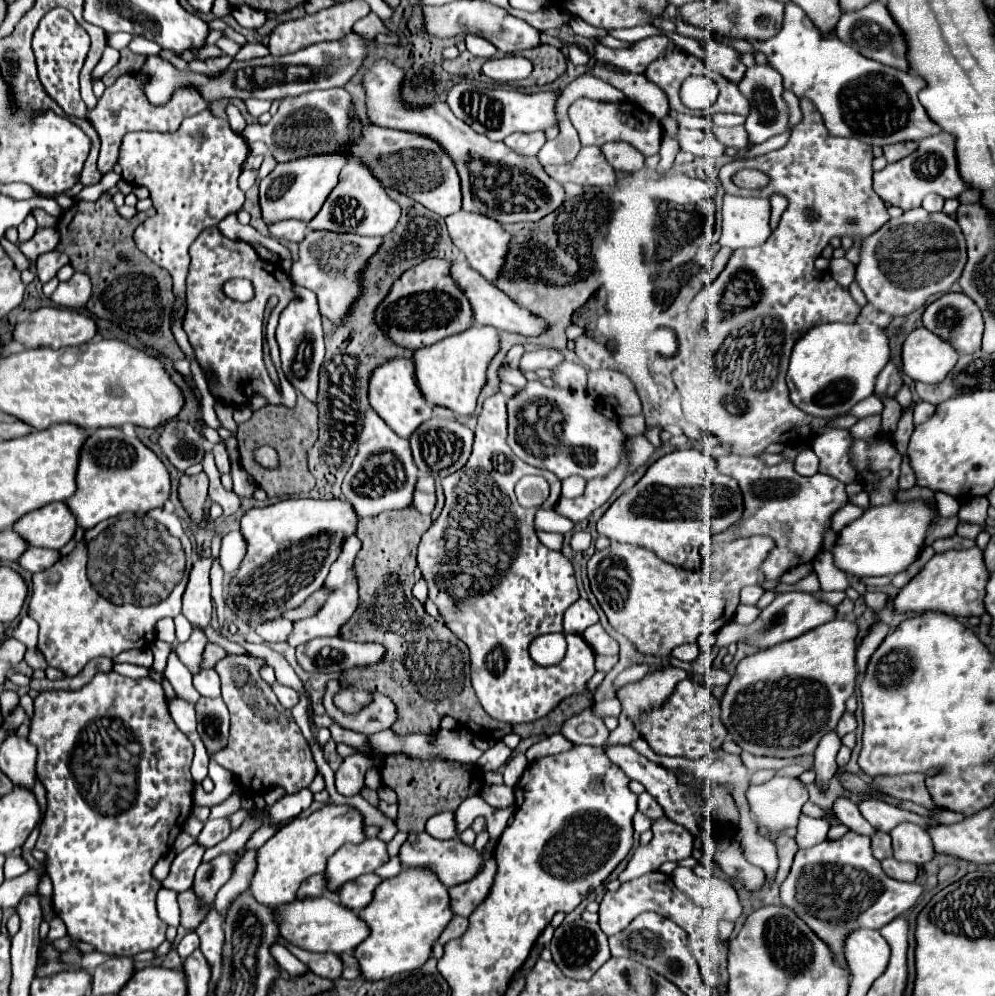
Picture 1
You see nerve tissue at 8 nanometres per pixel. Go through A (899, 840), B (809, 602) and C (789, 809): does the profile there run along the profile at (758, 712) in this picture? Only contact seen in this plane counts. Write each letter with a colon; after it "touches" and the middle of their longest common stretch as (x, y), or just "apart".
A: apart
B: touches (798, 636)
C: apart

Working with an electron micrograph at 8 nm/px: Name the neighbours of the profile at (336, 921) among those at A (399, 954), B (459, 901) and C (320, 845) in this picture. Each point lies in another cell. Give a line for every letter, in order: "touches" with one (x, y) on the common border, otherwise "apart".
A: touches (369, 930)
B: apart
C: touches (285, 903)

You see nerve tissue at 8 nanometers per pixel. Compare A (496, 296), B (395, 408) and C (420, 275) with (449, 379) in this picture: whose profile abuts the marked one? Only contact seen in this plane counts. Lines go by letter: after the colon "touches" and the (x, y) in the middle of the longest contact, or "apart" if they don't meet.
A: touches (486, 324)
B: touches (418, 384)
C: touches (443, 339)

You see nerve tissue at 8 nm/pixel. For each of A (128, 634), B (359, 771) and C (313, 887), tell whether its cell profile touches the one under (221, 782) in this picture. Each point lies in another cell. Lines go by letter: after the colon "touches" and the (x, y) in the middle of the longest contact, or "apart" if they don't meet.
A: apart
B: apart
C: apart

